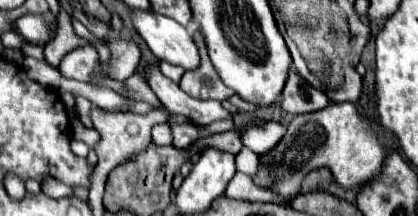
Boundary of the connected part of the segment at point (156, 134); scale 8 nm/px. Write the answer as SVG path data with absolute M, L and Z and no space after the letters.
M156 124L151 130L151 137L156 146L172 144L172 130L168 124Z

